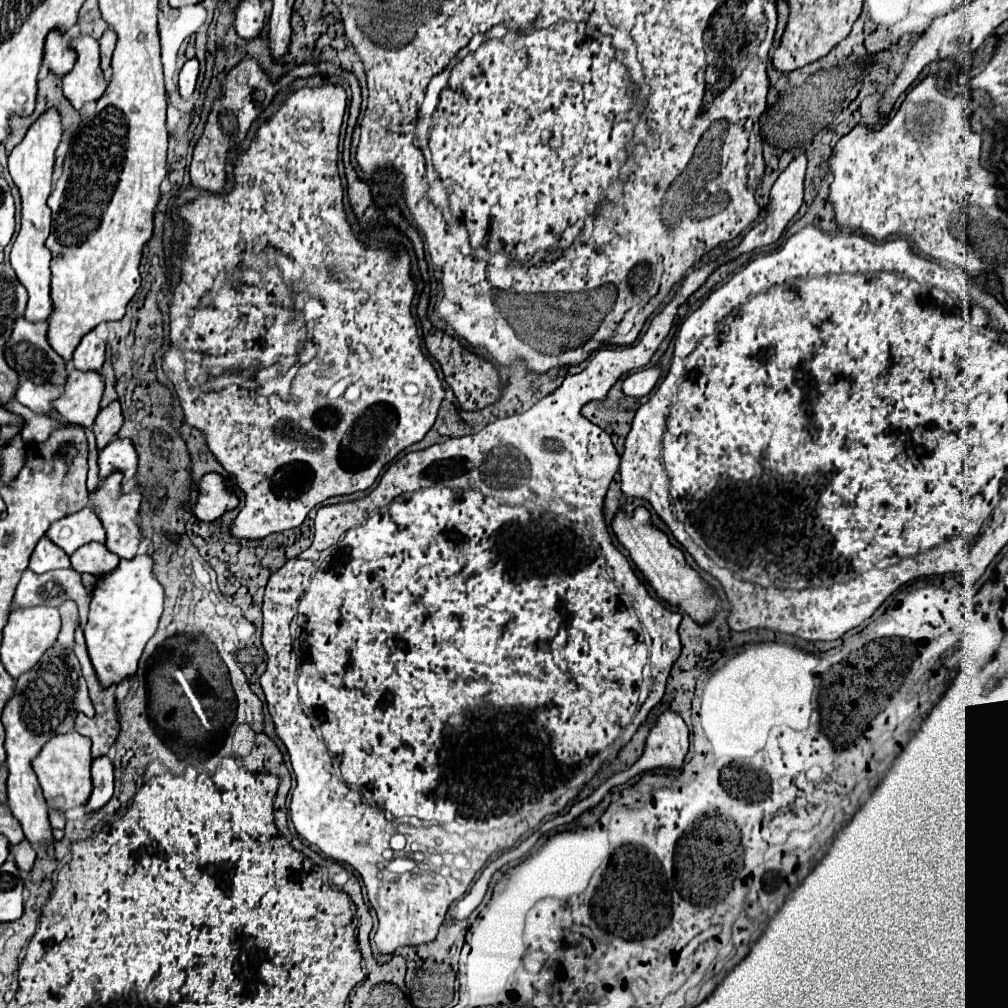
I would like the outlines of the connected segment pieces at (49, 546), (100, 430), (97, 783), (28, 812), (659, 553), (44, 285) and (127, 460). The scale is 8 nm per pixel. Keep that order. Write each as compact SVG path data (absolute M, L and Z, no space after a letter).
M42 538L32 552L28 568L36 574L44 574L44 572L50 572L56 568L70 568L70 558L64 550L56 548L56 544Z
M112 402L110 406L106 406L94 420L92 432L96 436L96 446L98 450L102 450L120 430L122 426L122 410L120 410L120 402Z
M102 756L92 762L92 796L88 798L88 804L84 810L90 814L94 810L100 810L114 792L114 766L112 762Z
M56 642L36 668L24 672L14 686L12 698L6 702L2 712L2 724L6 728L6 766L8 766L8 806L14 818L20 822L26 840L30 842L46 842L48 854L52 856L52 828L48 822L48 806L40 792L38 778L32 770L32 760L40 752L40 748L58 734L66 734L74 730L74 720L78 714L94 716L94 706L88 698L86 680L82 678L80 664L70 648L60 648Z
M640 506L636 508L634 514L626 514L618 510L612 528L618 540L622 542L622 546L630 552L634 564L640 568L640 572L656 590L658 598L668 600L672 606L678 606L680 610L686 610L698 624L706 624L716 614L716 606L720 602L718 596L712 592L708 584L702 582L700 574L686 564L682 550L674 548L668 542L668 536L650 524L650 512L646 508Z
M50 108L46 114L42 114L28 130L24 140L14 146L14 150L8 156L8 172L20 192L22 210L20 210L20 232L12 244L10 250L10 264L20 280L20 284L28 290L28 306L26 306L26 318L30 322L48 320L52 314L52 300L50 300L50 252L44 248L44 240L50 234L50 208L46 204L50 192L52 192L52 170L54 170L54 152L58 148L62 136L60 126L60 114Z
M114 438L98 456L98 478L104 480L104 476L114 472L120 472L126 480L132 480L136 474L136 450L130 440L118 440Z

